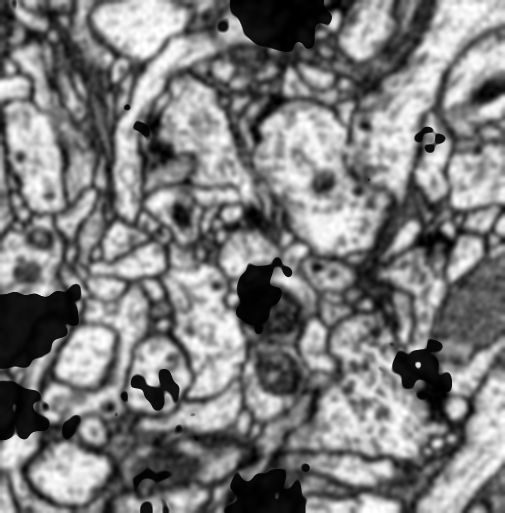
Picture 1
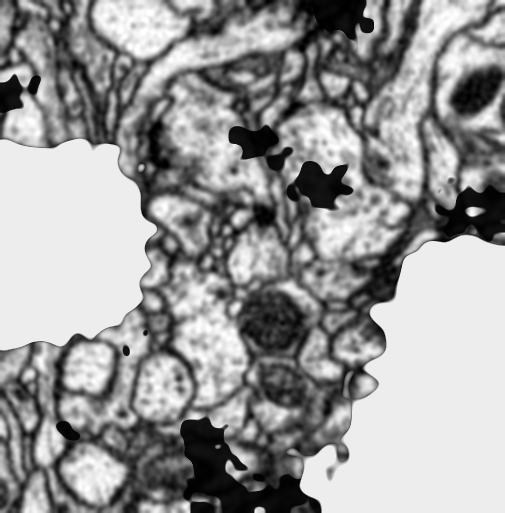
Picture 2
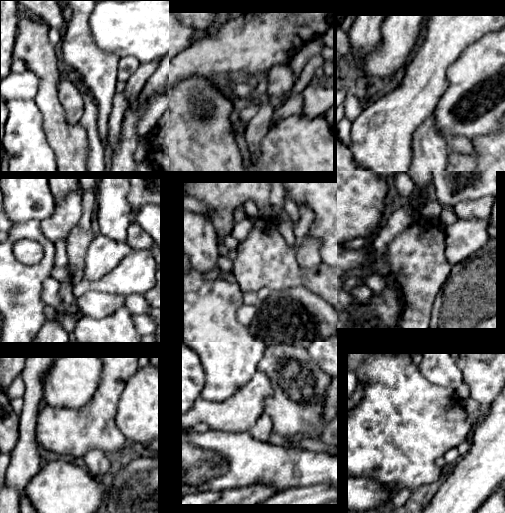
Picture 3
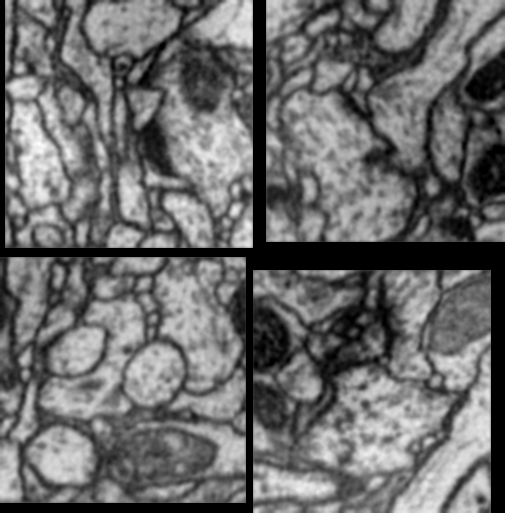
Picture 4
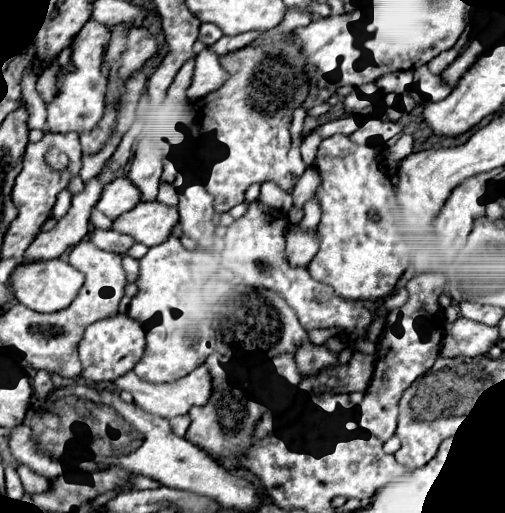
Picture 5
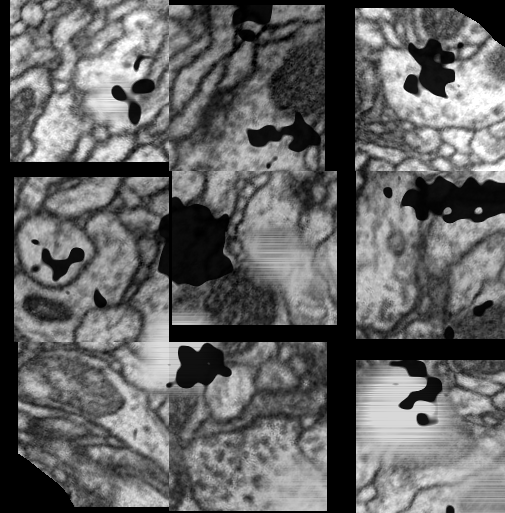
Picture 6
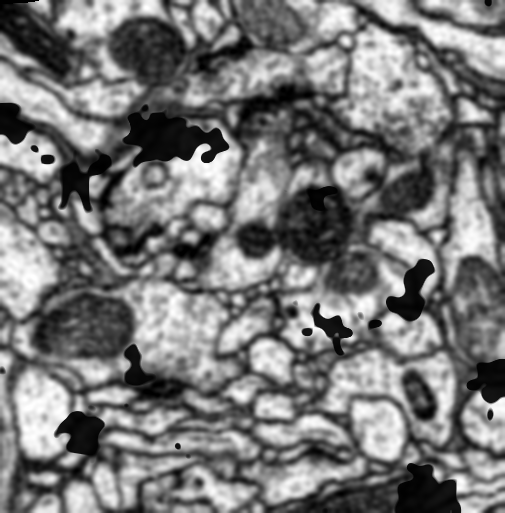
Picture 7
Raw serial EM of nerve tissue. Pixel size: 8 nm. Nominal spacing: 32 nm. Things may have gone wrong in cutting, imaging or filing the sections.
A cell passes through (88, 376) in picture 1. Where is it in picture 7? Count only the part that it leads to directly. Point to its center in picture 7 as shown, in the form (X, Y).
(379, 426)

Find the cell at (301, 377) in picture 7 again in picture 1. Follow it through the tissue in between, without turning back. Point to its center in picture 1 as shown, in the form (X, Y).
(104, 287)

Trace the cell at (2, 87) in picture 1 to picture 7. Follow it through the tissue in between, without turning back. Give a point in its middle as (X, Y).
(105, 480)

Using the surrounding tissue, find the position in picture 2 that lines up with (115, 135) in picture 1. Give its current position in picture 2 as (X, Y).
(115, 134)

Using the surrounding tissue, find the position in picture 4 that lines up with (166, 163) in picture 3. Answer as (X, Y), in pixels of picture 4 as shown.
(173, 154)

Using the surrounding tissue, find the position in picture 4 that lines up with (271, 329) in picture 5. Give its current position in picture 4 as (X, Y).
(280, 337)

